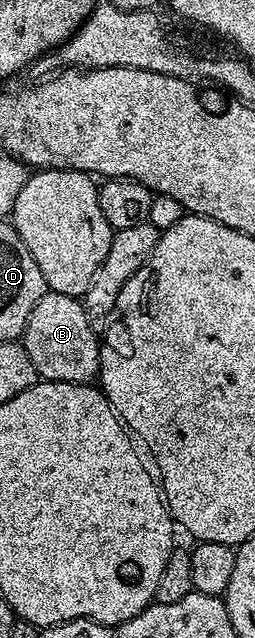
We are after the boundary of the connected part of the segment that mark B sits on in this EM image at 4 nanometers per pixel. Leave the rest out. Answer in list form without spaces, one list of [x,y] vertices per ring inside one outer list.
[[[46,291],[30,319],[26,319],[22,344],[30,363],[34,363],[37,378],[46,381],[65,381],[75,385],[87,385],[97,380],[100,372],[100,342],[98,333],[92,330],[93,318],[86,315],[83,300]]]

